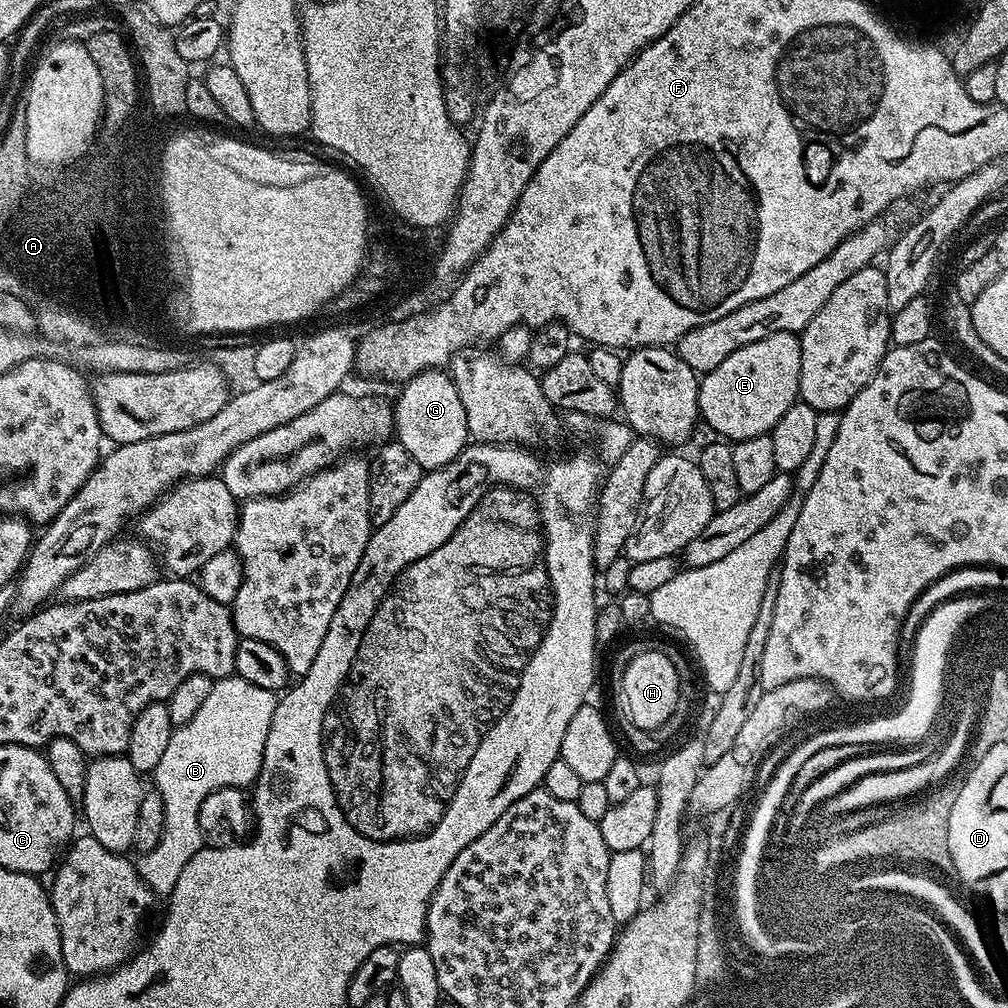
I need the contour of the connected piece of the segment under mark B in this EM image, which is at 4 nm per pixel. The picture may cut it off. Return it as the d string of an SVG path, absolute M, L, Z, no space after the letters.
M235 674L225 676L213 683L210 695L194 718L173 727L170 742L154 773L154 788L162 794L166 826L162 826L160 844L154 850L139 853L134 860L136 873L157 897L171 896L186 862L205 847L204 835L198 826L202 798L219 788L244 790L255 785L277 699L277 693L262 690L262 686L246 682L246 678Z

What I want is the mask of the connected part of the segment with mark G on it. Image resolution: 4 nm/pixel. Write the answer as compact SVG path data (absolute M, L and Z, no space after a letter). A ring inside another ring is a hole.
M432 368L429 372L418 374L414 378L403 381L400 397L394 400L394 436L399 444L410 450L414 462L422 470L441 468L452 464L454 458L463 448L468 447L470 437L466 426L466 410L462 406L462 398L458 398L458 390L454 386L451 375L439 368Z

